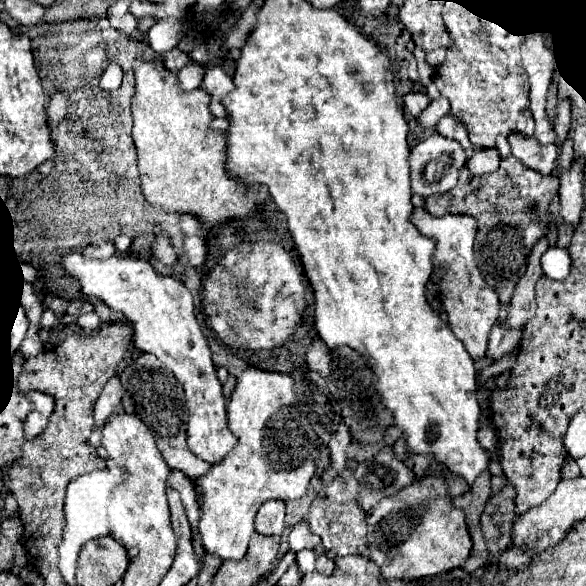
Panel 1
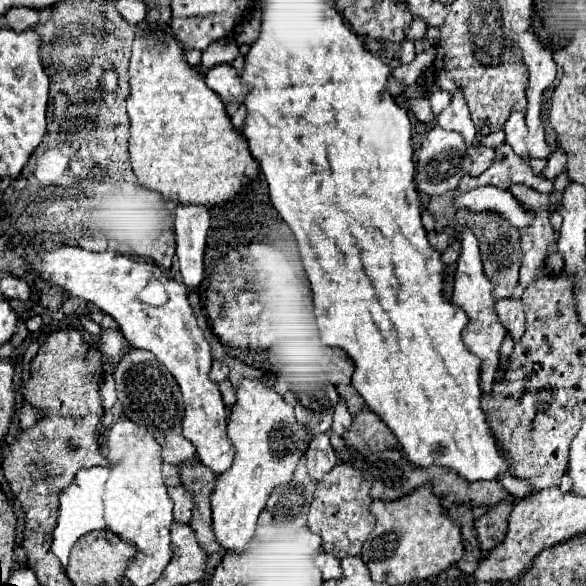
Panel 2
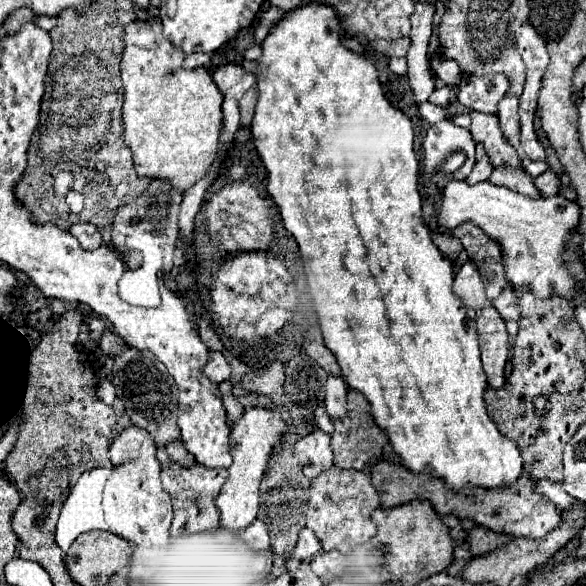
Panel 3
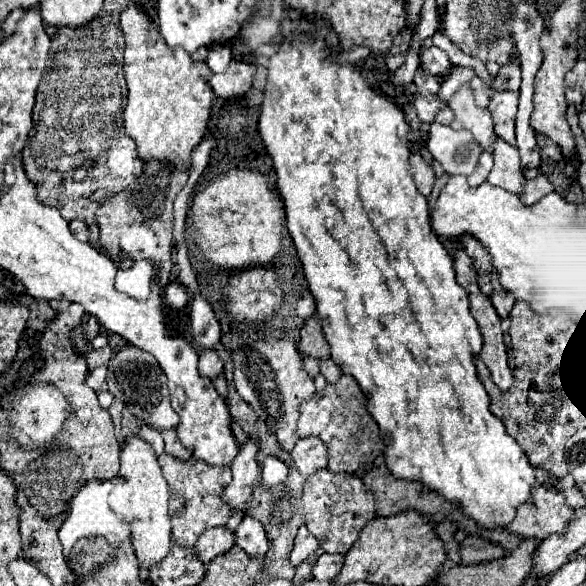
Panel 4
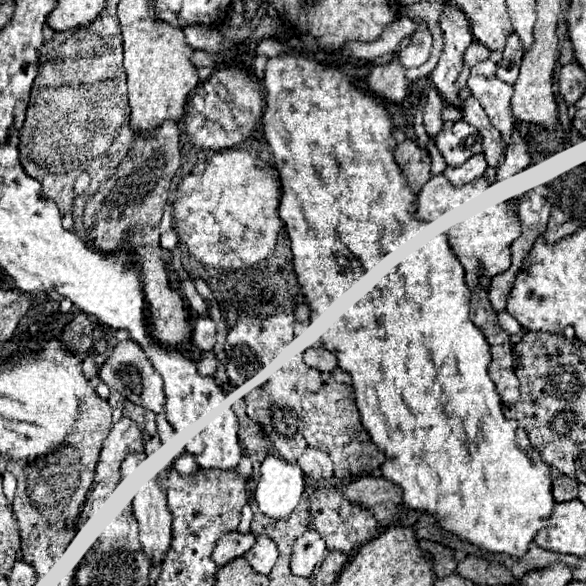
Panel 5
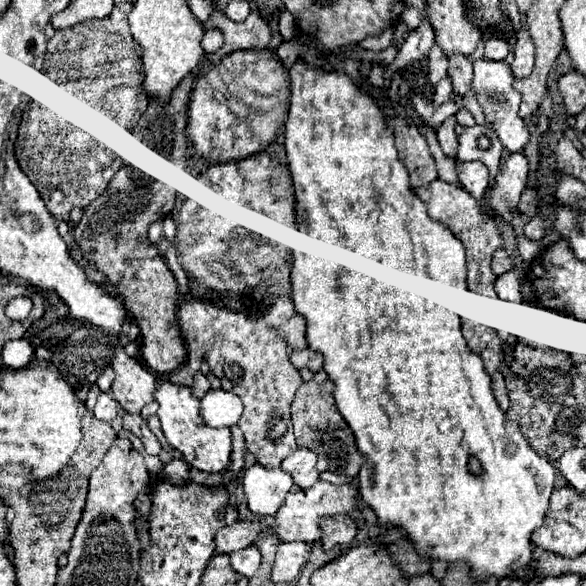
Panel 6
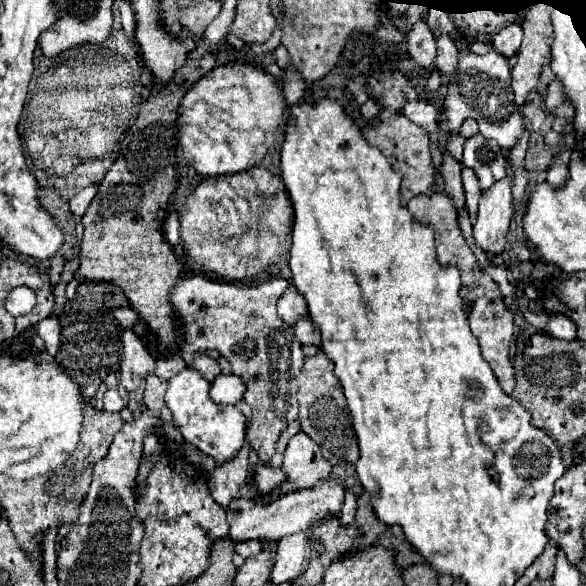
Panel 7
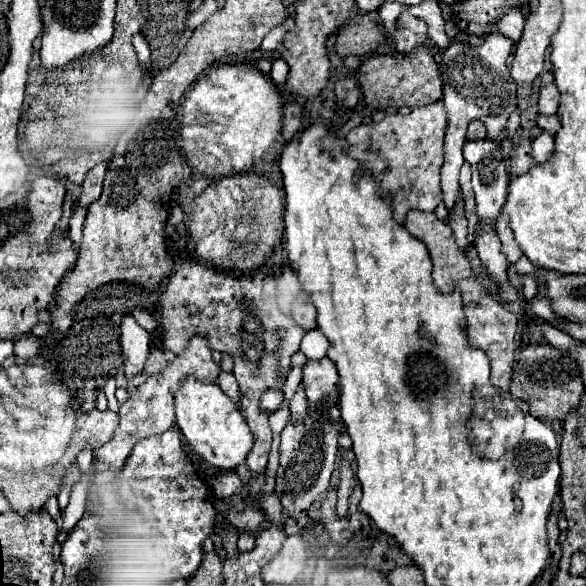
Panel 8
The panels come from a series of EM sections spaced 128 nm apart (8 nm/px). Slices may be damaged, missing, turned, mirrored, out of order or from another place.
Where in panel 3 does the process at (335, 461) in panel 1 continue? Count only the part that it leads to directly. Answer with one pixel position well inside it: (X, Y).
(337, 390)

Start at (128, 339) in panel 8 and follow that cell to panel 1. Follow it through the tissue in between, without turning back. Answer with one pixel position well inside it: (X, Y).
(151, 393)

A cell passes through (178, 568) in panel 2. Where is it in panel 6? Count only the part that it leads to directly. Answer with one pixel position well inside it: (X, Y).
(229, 540)

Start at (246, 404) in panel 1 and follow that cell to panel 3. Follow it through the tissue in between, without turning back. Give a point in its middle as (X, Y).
(252, 440)

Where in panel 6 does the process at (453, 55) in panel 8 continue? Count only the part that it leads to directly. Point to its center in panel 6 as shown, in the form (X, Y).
(493, 84)

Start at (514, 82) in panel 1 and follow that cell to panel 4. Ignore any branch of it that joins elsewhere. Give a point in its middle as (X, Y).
(478, 13)

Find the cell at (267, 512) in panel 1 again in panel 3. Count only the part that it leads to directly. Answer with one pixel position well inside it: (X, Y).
(256, 537)

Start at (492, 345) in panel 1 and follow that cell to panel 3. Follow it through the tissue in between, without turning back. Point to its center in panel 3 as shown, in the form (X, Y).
(507, 304)

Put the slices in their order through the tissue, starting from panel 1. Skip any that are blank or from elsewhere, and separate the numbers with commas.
1, 2, 3, 4, 5, 6, 7, 8

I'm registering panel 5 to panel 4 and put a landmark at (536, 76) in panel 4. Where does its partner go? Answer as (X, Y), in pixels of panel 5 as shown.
(531, 70)

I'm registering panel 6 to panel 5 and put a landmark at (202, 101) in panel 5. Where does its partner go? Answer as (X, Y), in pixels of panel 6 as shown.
(218, 95)

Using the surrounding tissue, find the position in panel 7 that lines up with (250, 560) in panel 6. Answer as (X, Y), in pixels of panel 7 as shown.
(254, 551)

